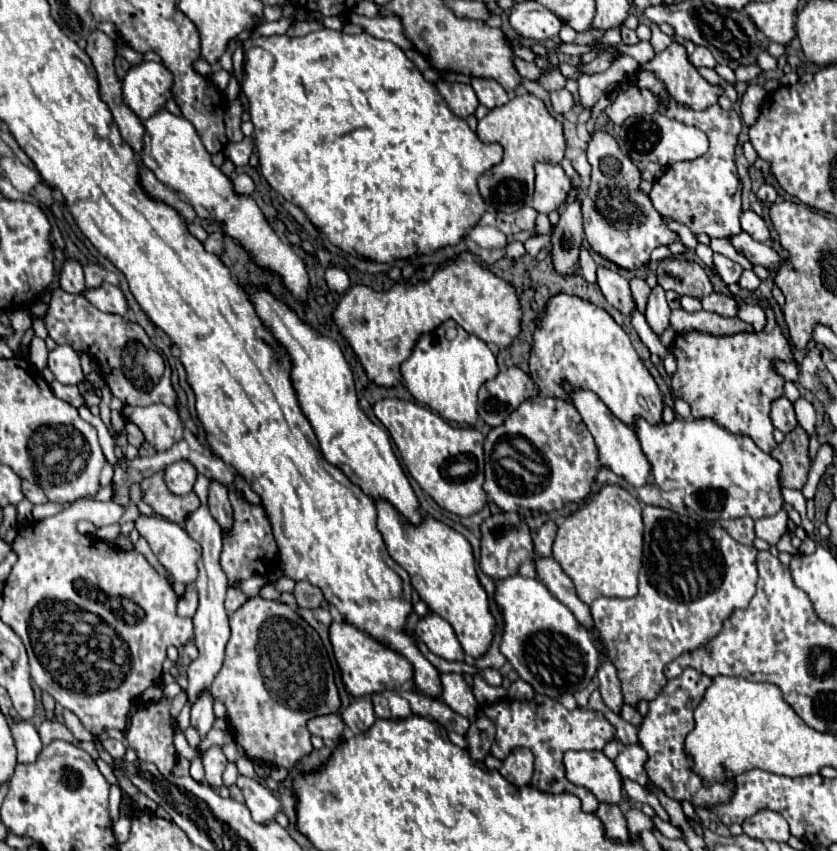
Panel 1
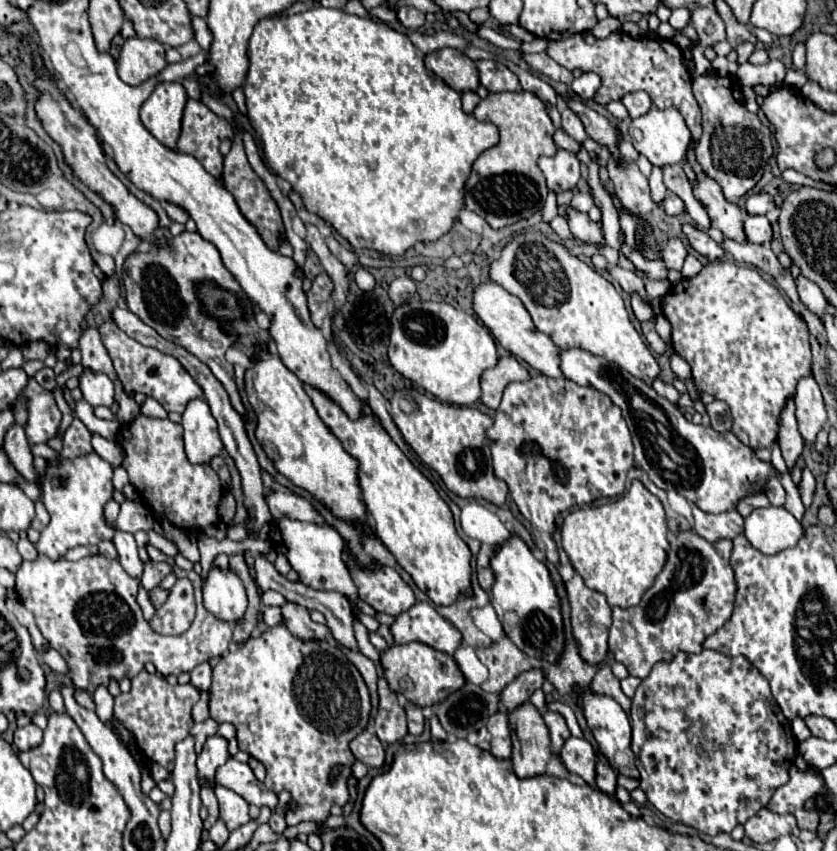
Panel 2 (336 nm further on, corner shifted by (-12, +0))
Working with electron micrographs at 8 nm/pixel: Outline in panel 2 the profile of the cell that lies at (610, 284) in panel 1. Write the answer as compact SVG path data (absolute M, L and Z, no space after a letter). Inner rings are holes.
M570 211L568 213L568 225L570 231L576 239L584 241L584 243L592 243L602 247L604 245L604 235L598 223L590 221L590 217L586 213L578 213L578 211Z

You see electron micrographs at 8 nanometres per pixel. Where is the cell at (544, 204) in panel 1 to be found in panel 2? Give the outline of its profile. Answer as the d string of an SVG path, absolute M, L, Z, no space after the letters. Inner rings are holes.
M558 149L552 157L540 157L538 167L546 179L546 185L550 191L564 193L576 187L580 181L580 161L564 149Z

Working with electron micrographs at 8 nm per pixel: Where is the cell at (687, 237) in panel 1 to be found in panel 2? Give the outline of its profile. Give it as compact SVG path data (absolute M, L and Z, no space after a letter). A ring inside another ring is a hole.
M654 167L648 181L650 181L652 201L654 201L654 203L664 201L664 197L666 197L666 185L664 185L664 181L662 181L662 169L656 169L656 167Z

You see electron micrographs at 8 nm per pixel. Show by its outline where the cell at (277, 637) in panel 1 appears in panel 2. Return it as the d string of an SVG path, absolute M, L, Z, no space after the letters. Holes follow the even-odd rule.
M280 623L264 629L258 637L238 643L238 649L230 653L230 657L222 657L216 663L212 677L210 717L218 723L228 721L236 727L238 747L266 767L264 787L274 793L286 789L292 799L296 799L296 811L286 813L288 825L300 821L326 821L332 805L344 807L350 801L346 779L352 773L350 765L354 755L350 753L348 743L364 731L368 723L370 695L360 671L348 661L338 645L324 639L298 639ZM334 767L340 767L340 771L332 779Z

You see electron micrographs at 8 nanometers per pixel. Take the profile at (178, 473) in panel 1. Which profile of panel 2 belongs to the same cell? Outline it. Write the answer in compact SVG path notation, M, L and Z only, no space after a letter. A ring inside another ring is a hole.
M194 399L182 413L186 457L194 465L210 463L222 453L224 445L218 435L218 423L204 399Z

